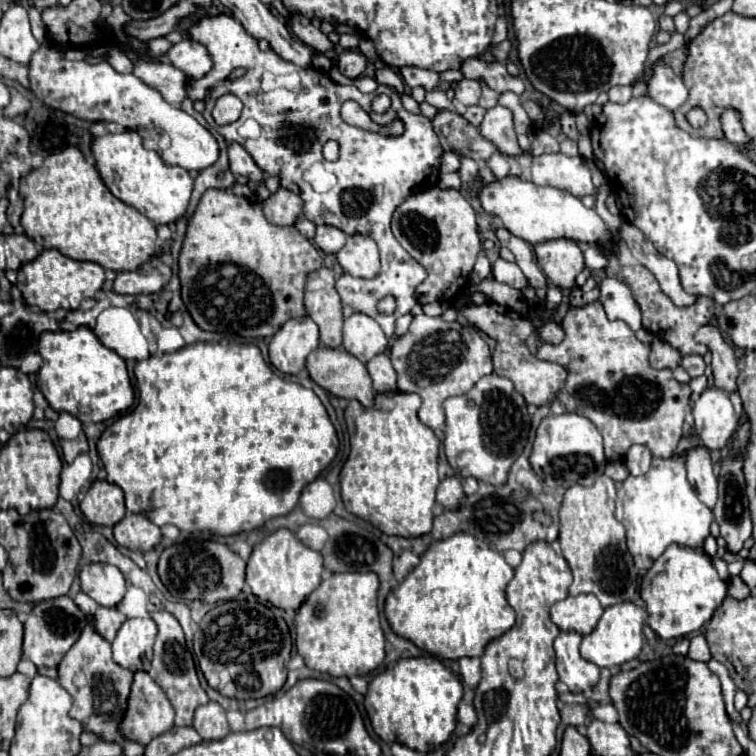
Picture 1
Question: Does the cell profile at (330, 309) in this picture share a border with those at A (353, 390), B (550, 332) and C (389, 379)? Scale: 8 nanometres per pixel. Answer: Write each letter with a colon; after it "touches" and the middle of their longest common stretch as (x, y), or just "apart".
A: touches (331, 347)
B: apart
C: apart

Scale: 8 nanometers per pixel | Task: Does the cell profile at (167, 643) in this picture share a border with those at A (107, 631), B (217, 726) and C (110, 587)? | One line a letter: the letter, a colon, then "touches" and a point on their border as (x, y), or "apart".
A: apart
B: touches (195, 711)
C: apart

